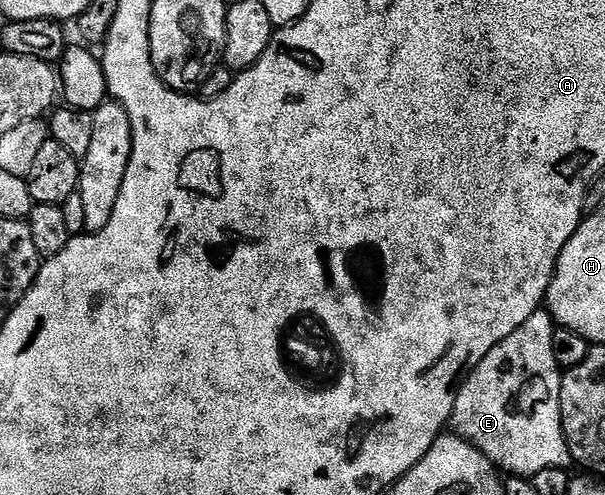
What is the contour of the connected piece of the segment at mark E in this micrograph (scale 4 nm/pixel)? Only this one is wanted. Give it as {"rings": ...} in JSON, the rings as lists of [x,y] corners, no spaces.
{"rings":[[[540,309],[516,329],[476,369],[458,388],[456,405],[450,418],[453,434],[471,443],[484,457],[491,459],[499,472],[510,477],[532,477],[543,469],[569,468],[572,460],[566,444],[566,434],[562,428],[560,413],[560,385],[563,372],[556,365],[556,356],[552,354],[552,337],[556,324],[549,310]]]}

